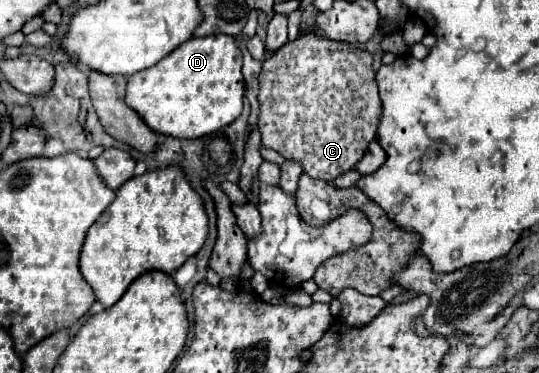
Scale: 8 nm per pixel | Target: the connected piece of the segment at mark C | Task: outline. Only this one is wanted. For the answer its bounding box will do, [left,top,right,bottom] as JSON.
[258,30,382,184]

